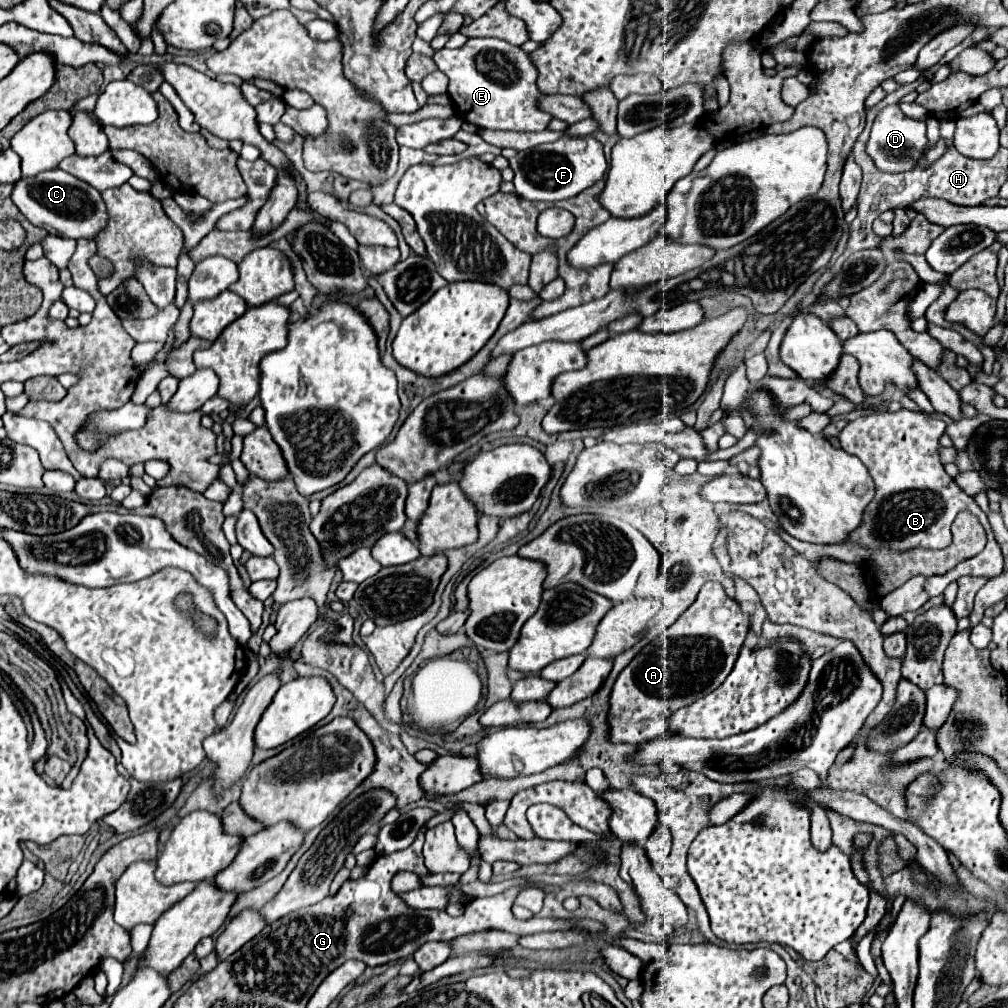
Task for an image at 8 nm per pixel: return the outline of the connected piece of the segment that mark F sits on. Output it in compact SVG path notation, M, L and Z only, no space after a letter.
M590 135L560 137L554 143L544 143L526 151L518 151L514 157L508 159L508 165L514 171L516 193L530 201L570 199L600 181L608 169L602 143Z

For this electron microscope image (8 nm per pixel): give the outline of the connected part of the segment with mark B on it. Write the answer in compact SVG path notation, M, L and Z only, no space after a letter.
M902 409L898 413L870 413L866 417L860 417L856 421L850 421L842 433L840 433L840 445L846 453L858 457L870 471L874 483L876 483L876 495L872 499L872 503L866 507L864 511L864 519L862 519L862 525L850 533L850 541L856 543L856 545L862 545L862 547L868 547L868 549L914 549L914 547L924 547L924 549L942 549L946 545L950 545L952 541L952 533L950 533L950 525L952 521L956 519L956 515L966 509L970 513L974 513L982 527L986 529L986 535L988 535L988 543L984 547L982 553L966 559L966 561L960 561L954 569L950 569L946 575L936 575L936 577L928 577L926 579L926 591L936 597L936 595L942 595L944 589L952 583L952 581L958 581L960 577L964 575L972 575L972 577L998 577L1002 575L1002 569L1004 569L1004 559L1002 559L1002 551L1000 551L1000 545L996 543L994 539L994 533L990 529L990 523L984 515L984 511L976 505L976 501L972 497L968 497L958 485L956 481L952 481L948 477L948 473L944 471L944 467L940 465L940 455L938 455L938 449L940 449L940 437L944 433L946 425L944 421L936 419L936 417L930 417L926 413L914 413L914 411L908 411L908 409Z

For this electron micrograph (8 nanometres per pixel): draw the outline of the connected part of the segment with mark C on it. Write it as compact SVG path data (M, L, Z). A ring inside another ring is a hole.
M62 169L38 173L36 177L22 177L18 183L14 183L10 197L32 225L46 229L50 235L68 239L92 239L102 227L106 227L108 215L100 193L70 173L64 173Z

